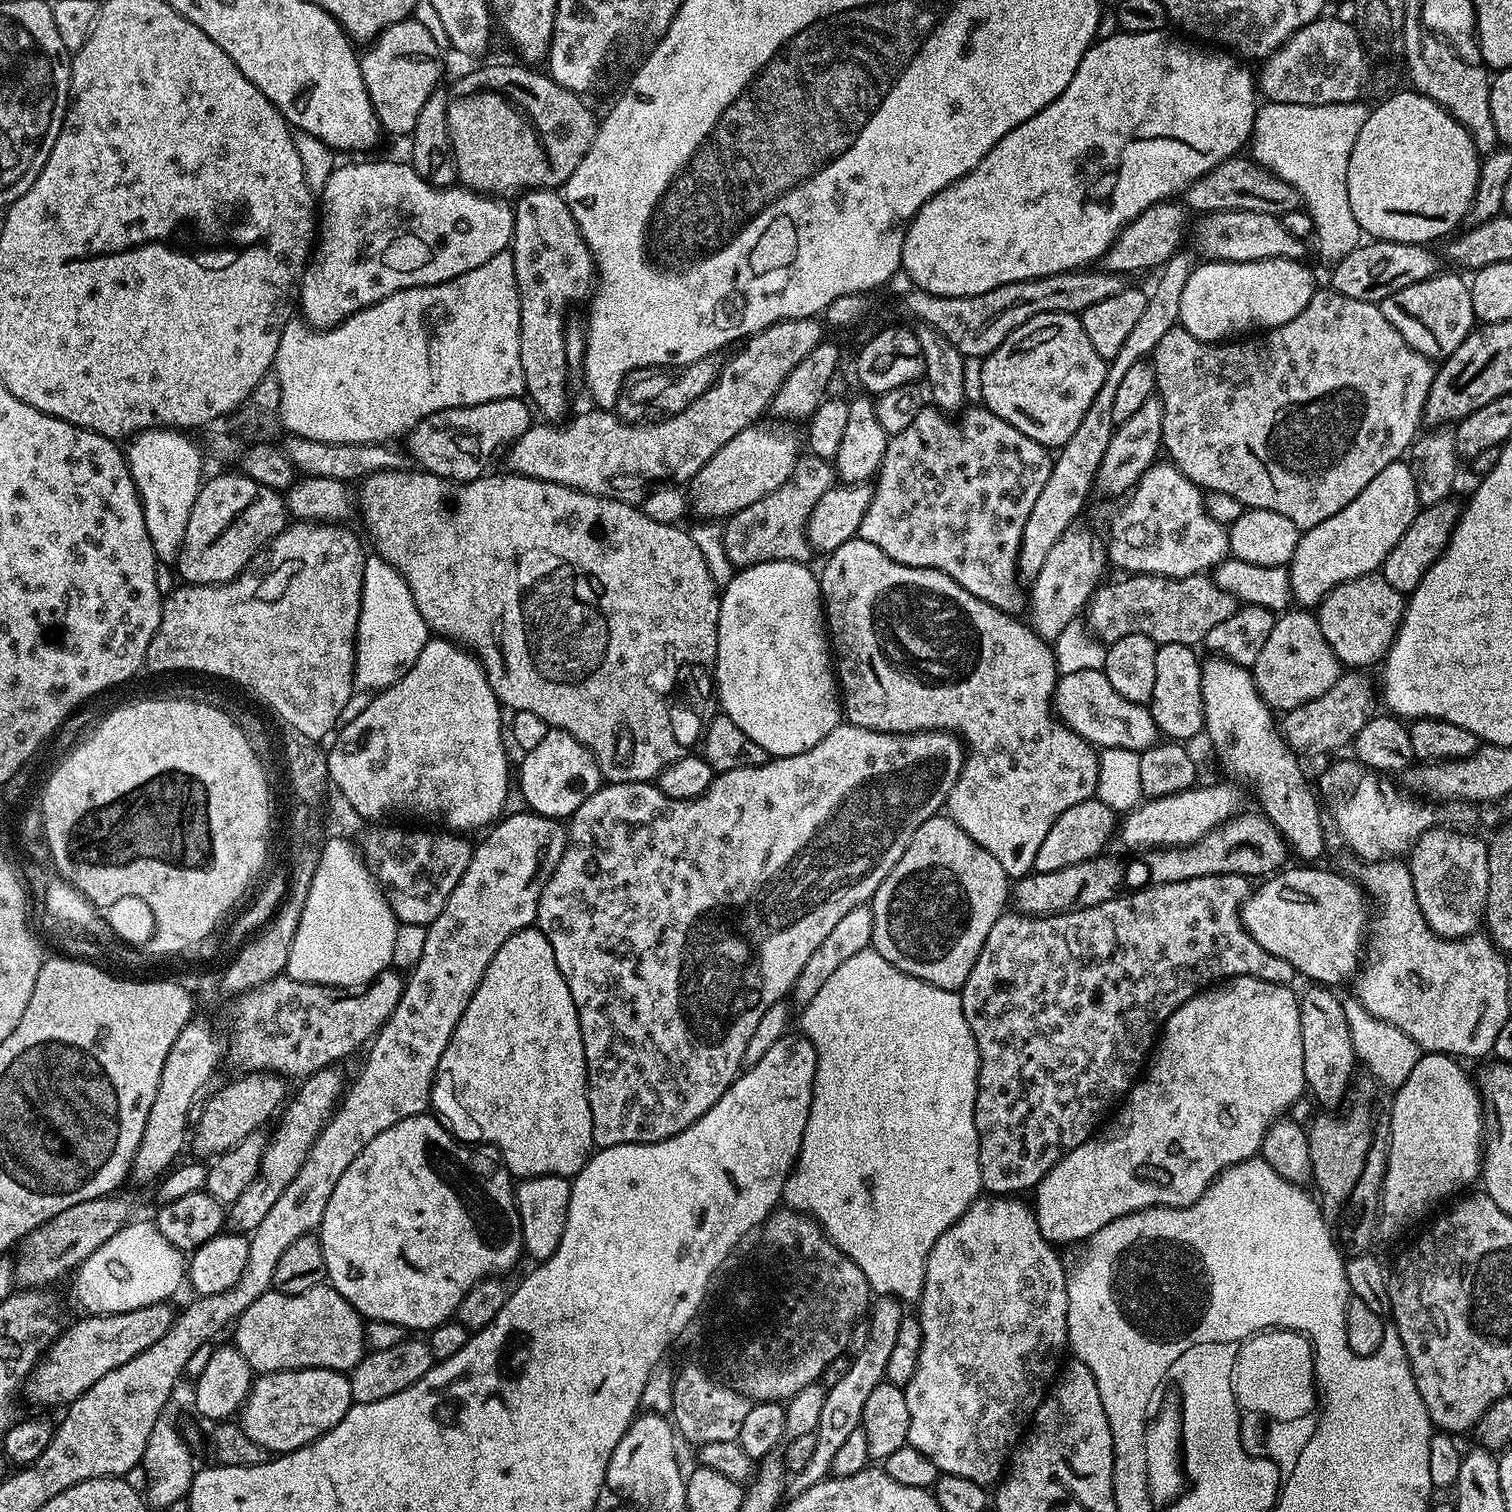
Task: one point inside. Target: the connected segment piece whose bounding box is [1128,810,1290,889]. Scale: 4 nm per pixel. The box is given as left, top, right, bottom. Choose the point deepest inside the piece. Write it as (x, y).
(1248, 844)

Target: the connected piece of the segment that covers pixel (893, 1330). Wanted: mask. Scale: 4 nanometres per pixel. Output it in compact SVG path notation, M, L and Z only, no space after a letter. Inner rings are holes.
M877 1295L871 1301L870 1311L867 1313L866 1322L870 1326L867 1345L858 1354L853 1355L850 1366L846 1372L832 1386L827 1389L822 1404L821 1417L814 1432L815 1444L813 1457L806 1462L806 1467L801 1472L795 1473L788 1482L789 1491L793 1495L805 1492L810 1486L827 1479L831 1473L834 1458L837 1457L839 1447L850 1438L852 1433L859 1431L862 1410L874 1387L883 1383L889 1366L891 1351L898 1342L898 1330L904 1325L906 1315L905 1305L895 1296Z

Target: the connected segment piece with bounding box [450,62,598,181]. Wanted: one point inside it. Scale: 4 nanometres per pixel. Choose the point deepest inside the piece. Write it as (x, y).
(565, 125)

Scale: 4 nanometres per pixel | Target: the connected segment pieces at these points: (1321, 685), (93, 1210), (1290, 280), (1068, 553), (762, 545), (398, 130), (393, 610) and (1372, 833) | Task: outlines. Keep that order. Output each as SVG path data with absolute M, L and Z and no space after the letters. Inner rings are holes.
M1308 610L1292 611L1277 615L1274 630L1270 630L1270 638L1266 638L1258 653L1258 662L1250 669L1260 696L1269 708L1280 714L1322 698L1342 675L1341 662L1334 650L1330 650L1330 642L1326 642L1326 634L1322 634L1315 615Z
M120 1195L99 1196L90 1202L78 1202L78 1206L70 1206L70 1210L54 1214L54 1218L26 1234L14 1252L17 1285L24 1290L40 1290L52 1286L67 1272L68 1275L75 1273L80 1264L86 1262L86 1258L90 1258L98 1246L102 1246L102 1242L110 1242L118 1230L130 1223L132 1204Z
M1262 259L1248 263L1228 261L1203 261L1199 263L1186 280L1182 290L1179 318L1181 327L1199 341L1221 343L1233 336L1258 332L1292 321L1306 308L1316 291L1314 276L1303 261L1292 259Z
M1073 526L1054 542L1050 555L1042 570L1038 570L1038 578L1030 584L1030 612L1032 608L1031 628L1042 639L1054 642L1071 620L1077 619L1087 609L1093 592L1105 579L1106 544L1088 528ZM1032 588L1032 592L1031 592ZM1080 612L1080 613L1079 613Z
M811 454L801 455L790 478L778 486L766 498L758 498L746 510L738 510L727 517L723 525L725 552L737 569L751 564L765 564L771 560L792 560L796 564L808 564L814 556L808 540L808 519L822 494L834 484L834 468L829 461Z
M415 18L400 20L390 26L371 41L369 48L372 49L359 57L360 70L380 127L385 133L393 132L396 136L407 137L414 130L414 122L418 122L418 113L422 106L426 106L426 98L430 98L430 94L437 91L439 84L436 83L442 80L442 49Z
M375 554L369 555L364 562L364 581L356 631L356 671L354 684L357 689L388 688L402 679L406 670L422 654L422 646L430 638L428 623L418 614L410 586L394 566Z
M1352 758L1330 765L1320 776L1318 792L1327 815L1330 820L1332 815L1351 855L1364 862L1403 857L1427 828L1441 823L1440 812L1436 809L1439 807L1435 803L1417 798L1407 790L1399 792L1388 780L1391 779L1365 768Z

